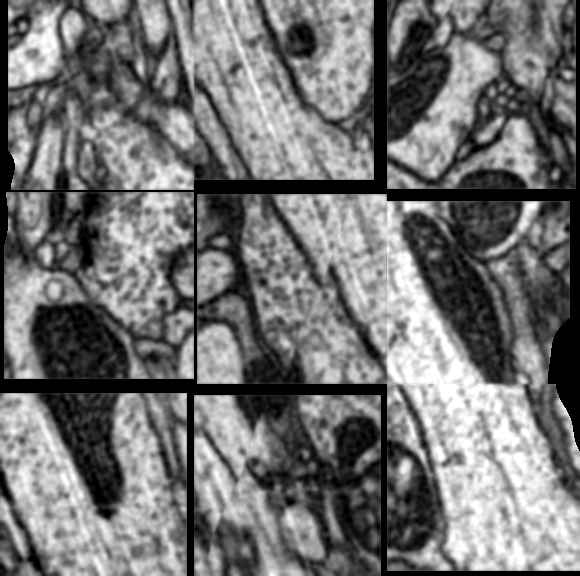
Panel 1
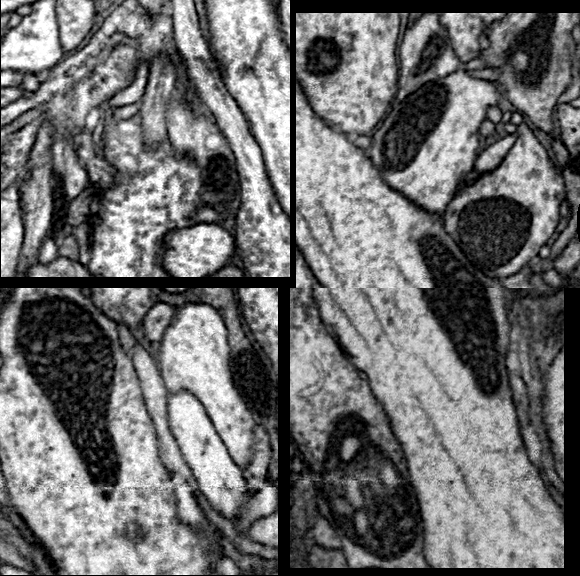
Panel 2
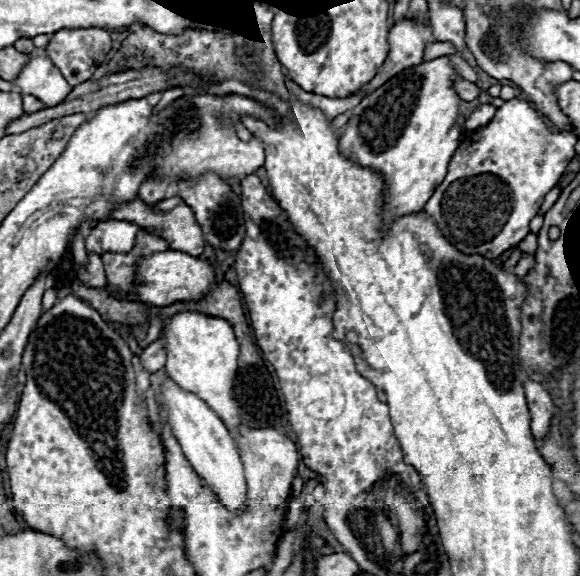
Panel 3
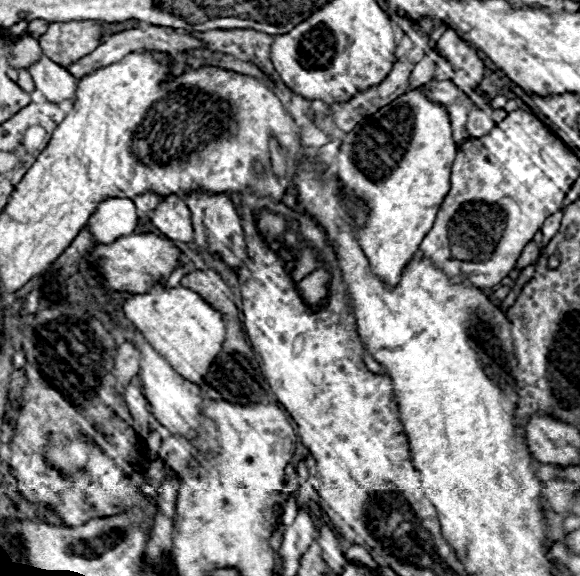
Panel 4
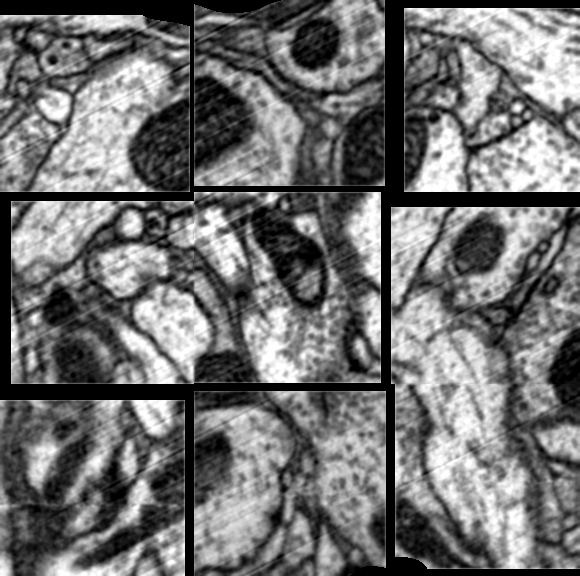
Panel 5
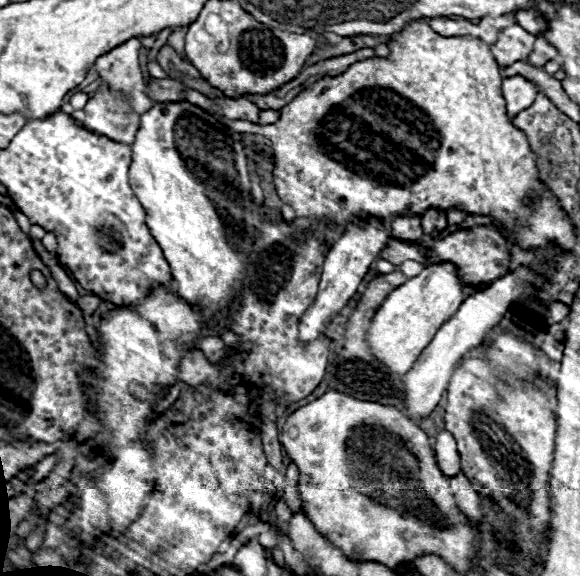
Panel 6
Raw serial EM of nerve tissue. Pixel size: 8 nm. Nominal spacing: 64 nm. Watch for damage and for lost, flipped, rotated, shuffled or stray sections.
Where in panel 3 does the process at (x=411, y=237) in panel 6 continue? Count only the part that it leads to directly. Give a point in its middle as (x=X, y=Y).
(x=173, y=219)

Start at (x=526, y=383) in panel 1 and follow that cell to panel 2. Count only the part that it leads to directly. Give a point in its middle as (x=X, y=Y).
(x=520, y=394)

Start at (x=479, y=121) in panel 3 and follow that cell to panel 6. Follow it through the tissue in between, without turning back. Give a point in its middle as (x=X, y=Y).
(x=107, y=115)

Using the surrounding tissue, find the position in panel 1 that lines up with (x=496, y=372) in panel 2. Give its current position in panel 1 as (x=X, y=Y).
(x=506, y=380)

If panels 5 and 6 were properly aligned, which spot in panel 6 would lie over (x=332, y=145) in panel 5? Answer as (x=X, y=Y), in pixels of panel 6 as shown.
(x=245, y=151)

